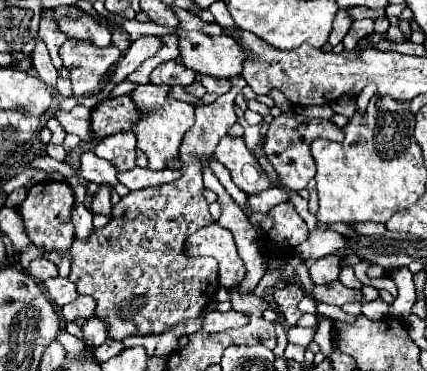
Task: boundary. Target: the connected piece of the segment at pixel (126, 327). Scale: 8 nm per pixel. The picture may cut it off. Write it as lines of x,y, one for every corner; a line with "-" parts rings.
234,76
232,90
224,96
218,96
216,102
208,106
196,108
196,122
186,132
180,156
182,156
182,178
170,184
152,186
144,190
130,192
124,196
112,210
112,220
100,228
92,230
92,234
86,240
76,240
70,248
72,254
72,272
70,280
76,284
78,294
90,294
96,302
96,316
104,318
110,324
108,336
114,340
122,340
130,334
144,336
144,334
160,334
170,326
176,326
178,322
186,318
198,318
200,312
206,308
206,304
214,298
218,290
218,262
214,258
190,258
184,252
186,238
204,226
210,226
214,220
208,212
208,202
202,196
204,184
202,184
202,164
198,162
198,154
208,156
218,146
220,138
226,136
228,126
236,122
234,114
234,98
236,94
246,86
246,80
242,76

